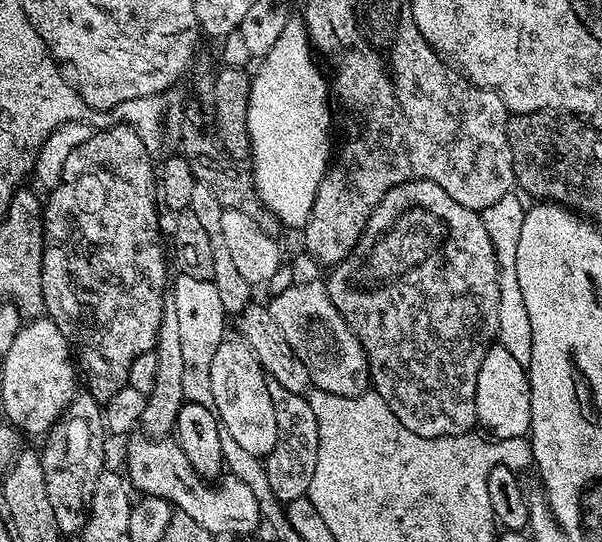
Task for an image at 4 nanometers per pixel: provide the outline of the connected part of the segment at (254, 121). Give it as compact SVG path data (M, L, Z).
M287 19L284 30L281 30L280 36L277 38L275 45L267 52L266 56L261 58L258 69L253 69L250 78L250 93L248 94L248 138L250 139L250 155L249 163L254 163L252 167L252 179L254 189L258 191L258 198L262 201L263 209L268 213L271 212L278 220L283 220L290 228L305 229L306 224L310 220L312 214L312 202L316 202L316 190L320 186L320 182L324 178L328 165L332 160L332 148L330 152L330 104L332 108L332 88L322 77L322 72L318 69L319 61L316 59L316 53L310 42L310 35L306 33L305 23L301 19Z

